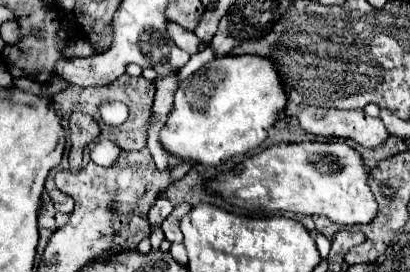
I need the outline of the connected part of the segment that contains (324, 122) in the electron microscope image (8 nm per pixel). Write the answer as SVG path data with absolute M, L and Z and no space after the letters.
M307 106L299 112L297 120L299 126L309 134L323 138L349 138L367 148L375 148L389 138L383 122L367 116L361 108L337 110Z

